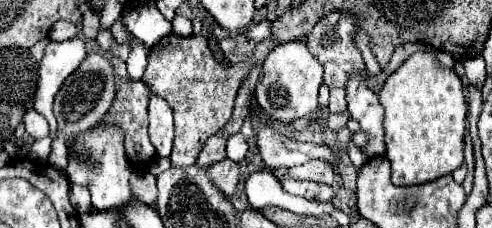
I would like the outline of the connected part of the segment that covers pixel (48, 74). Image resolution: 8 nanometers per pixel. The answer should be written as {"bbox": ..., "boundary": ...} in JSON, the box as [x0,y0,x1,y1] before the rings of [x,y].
{"bbox":[34,37,86,131],"boundary":[[[80,37],[66,41],[48,41],[44,49],[44,57],[38,69],[38,89],[34,95],[34,109],[44,115],[50,123],[50,131],[56,131],[56,119],[52,115],[52,101],[64,79],[76,71],[76,67],[84,61],[86,49]]]}

